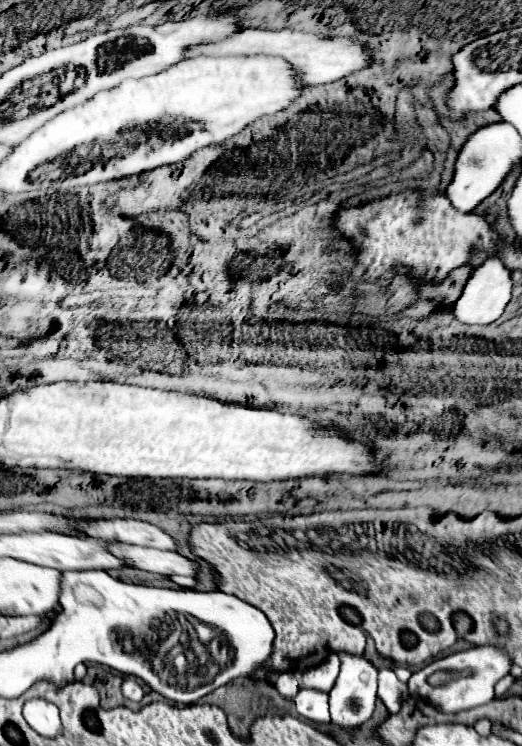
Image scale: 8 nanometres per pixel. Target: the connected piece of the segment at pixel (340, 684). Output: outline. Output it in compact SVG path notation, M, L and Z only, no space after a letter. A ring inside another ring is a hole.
M340 654L342 666L338 680L334 688L330 690L330 716L332 724L340 726L342 730L356 730L362 726L366 720L372 718L374 704L376 704L376 674L378 670L364 658L364 656L350 656L350 654Z

